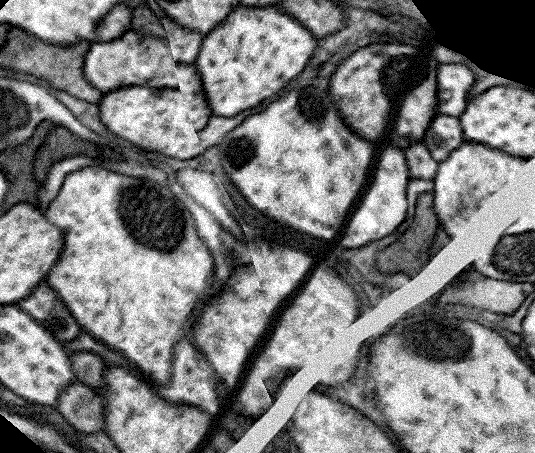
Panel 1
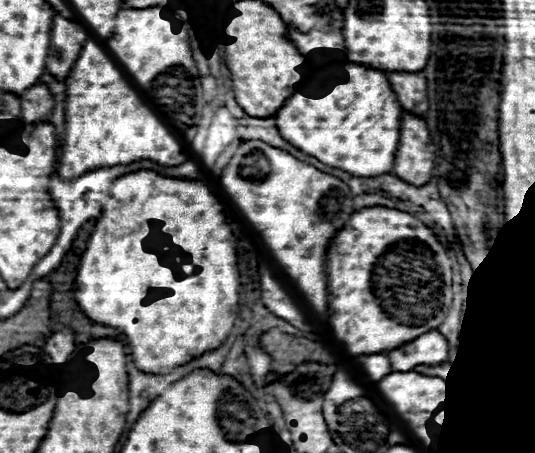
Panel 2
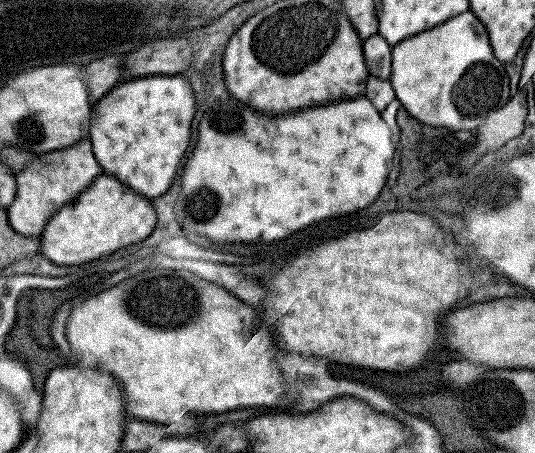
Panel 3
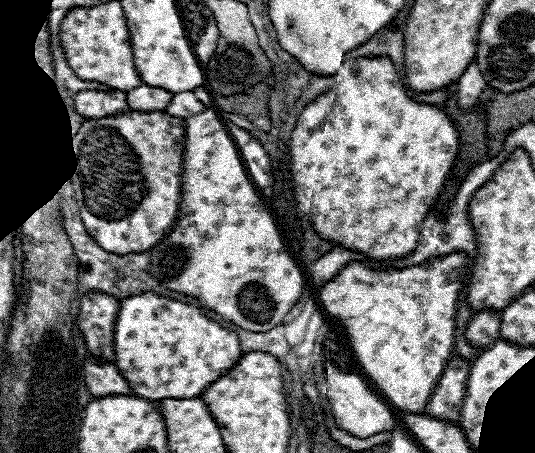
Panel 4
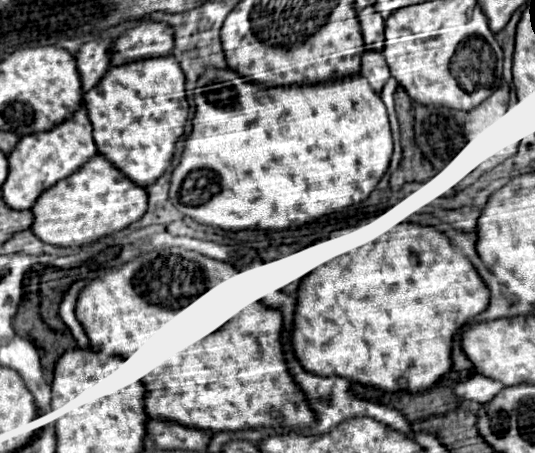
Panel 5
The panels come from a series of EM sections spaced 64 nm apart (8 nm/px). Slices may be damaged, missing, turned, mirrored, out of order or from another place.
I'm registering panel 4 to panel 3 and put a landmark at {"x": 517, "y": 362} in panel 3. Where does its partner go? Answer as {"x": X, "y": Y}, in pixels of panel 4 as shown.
{"x": 472, "y": 36}

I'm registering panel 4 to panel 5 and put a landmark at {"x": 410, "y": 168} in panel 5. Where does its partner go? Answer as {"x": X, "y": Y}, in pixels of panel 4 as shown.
{"x": 254, "y": 109}

